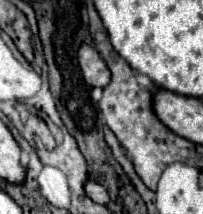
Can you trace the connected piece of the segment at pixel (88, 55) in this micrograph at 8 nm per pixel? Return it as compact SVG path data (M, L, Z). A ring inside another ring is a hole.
M87 44L79 48L79 68L83 72L83 80L89 86L99 86L105 88L111 82L111 72L103 58Z

